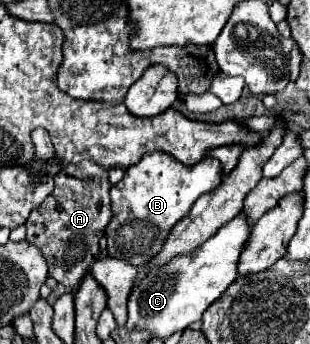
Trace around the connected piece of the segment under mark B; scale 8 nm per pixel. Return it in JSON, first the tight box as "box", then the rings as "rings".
{"box":[105,153,223,267],"rings":[[[147,153],[137,165],[129,167],[125,177],[111,189],[113,219],[105,229],[109,257],[145,267],[161,251],[173,225],[187,217],[193,203],[207,191],[213,191],[221,181],[223,169],[213,157],[205,157],[197,165],[187,167],[167,153]]]}

